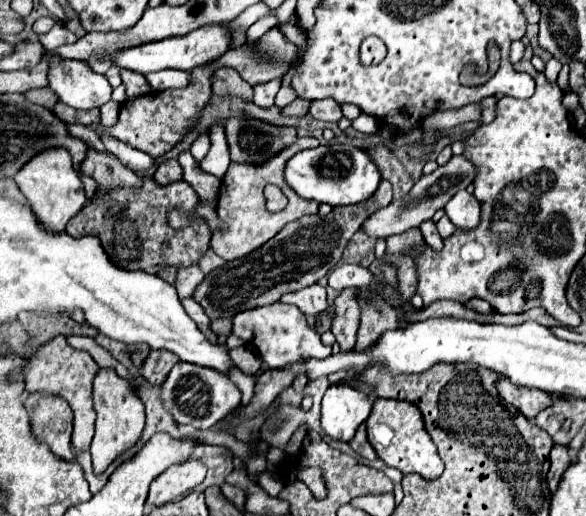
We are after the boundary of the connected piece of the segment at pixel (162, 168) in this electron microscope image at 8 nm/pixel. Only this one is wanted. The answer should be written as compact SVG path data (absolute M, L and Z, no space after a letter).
M168 159L168 161L160 163L156 173L154 173L154 179L160 185L168 185L172 181L180 181L180 177L182 177L182 167L180 167L178 159Z

